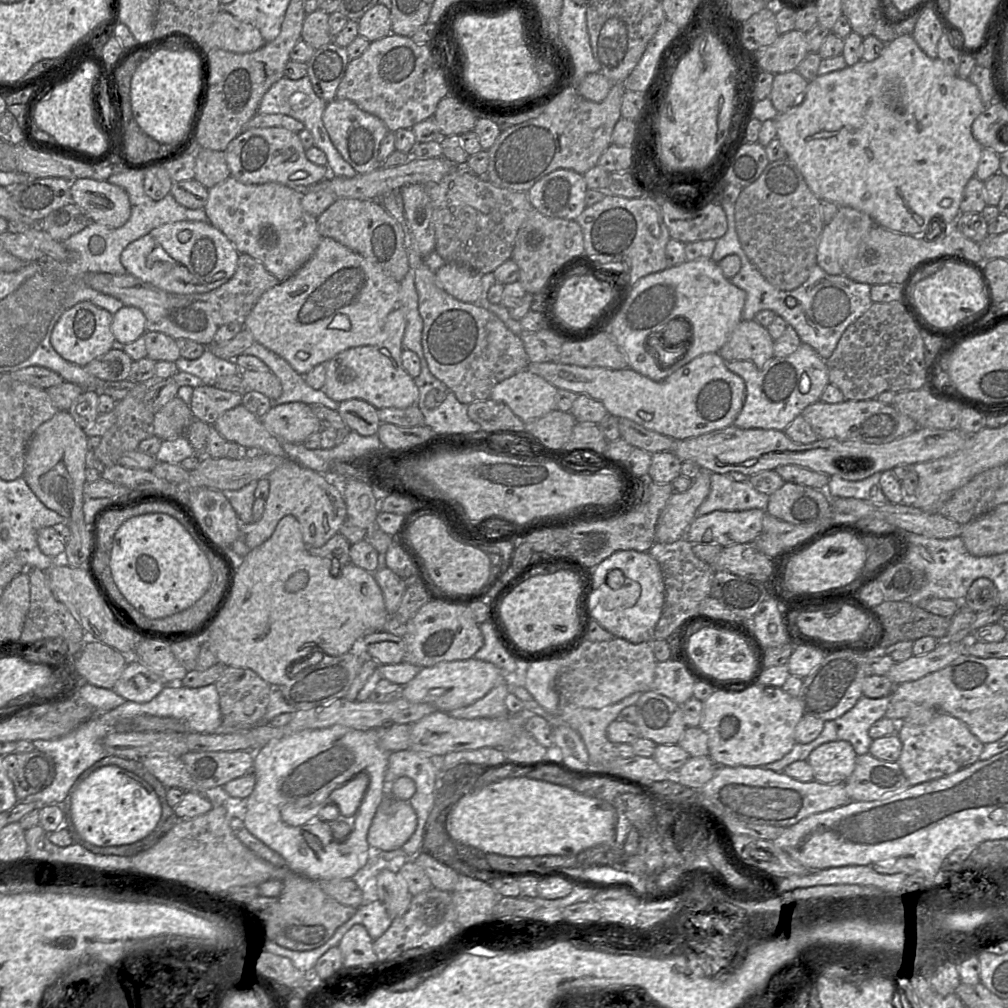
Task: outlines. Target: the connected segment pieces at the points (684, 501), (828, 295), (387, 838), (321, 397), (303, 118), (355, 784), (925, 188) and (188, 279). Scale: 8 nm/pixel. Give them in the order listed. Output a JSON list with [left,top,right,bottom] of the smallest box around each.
[[655,469,711,544],[711,201,873,361],[367,794,417,850],[243,342,339,412],[257,75,357,178],[319,773,368,820],[775,35,984,236],[120,221,239,295]]

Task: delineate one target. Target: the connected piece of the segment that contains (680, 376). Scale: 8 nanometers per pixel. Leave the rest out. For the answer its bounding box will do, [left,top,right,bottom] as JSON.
[527,353,745,440]

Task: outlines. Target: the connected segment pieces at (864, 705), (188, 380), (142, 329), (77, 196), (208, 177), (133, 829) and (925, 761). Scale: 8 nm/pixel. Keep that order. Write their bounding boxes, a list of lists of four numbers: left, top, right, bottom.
[[829,695,890,755],[172,348,241,387],[111,306,146,344],[70,179,131,229],[194,149,231,189],[70,765,161,846],[896,712,984,785]]

